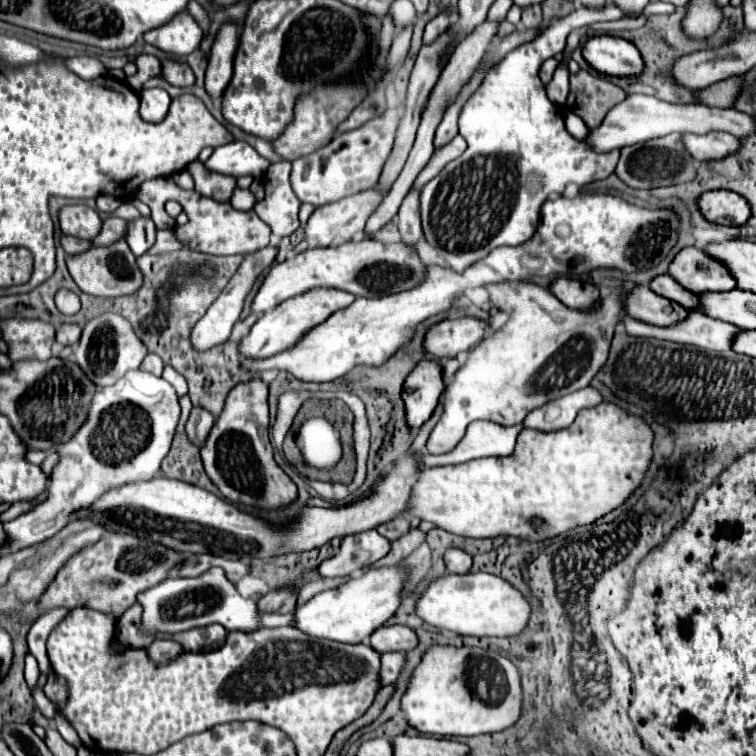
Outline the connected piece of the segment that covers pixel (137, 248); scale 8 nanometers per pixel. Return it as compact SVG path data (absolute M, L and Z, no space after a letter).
M140 217L136 221L130 221L128 223L130 229L128 229L128 235L126 235L126 243L130 245L132 253L136 257L140 257L142 253L146 253L152 245L154 245L154 235L156 235L156 227L150 219L146 217Z

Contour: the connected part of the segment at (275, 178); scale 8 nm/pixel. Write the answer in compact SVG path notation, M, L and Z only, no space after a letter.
M290 161L274 163L266 173L266 197L254 205L256 215L272 229L274 241L292 235L298 227L300 199L290 187Z

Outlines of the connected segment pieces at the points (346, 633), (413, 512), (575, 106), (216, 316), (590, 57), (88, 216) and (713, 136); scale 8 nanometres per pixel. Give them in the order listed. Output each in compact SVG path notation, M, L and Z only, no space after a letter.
M380 567L366 569L362 577L354 577L348 583L322 591L314 595L304 605L296 607L292 627L320 639L332 639L340 643L364 643L376 627L384 625L400 605L400 591L406 573L398 567Z
M600 403L598 407L592 407L588 411L580 411L580 415L576 417L576 423L572 423L566 429L560 431L552 431L552 433L536 433L536 431L520 431L518 435L518 443L516 443L516 455L512 455L512 459L496 459L496 457L488 457L488 459L476 459L472 463L462 463L462 465L446 465L446 467L432 467L432 469L424 469L420 473L420 477L414 481L412 491L410 491L410 499L408 505L404 509L404 517L408 519L420 519L420 521L430 521L436 527L454 533L454 535L462 535L462 537L498 537L498 535L514 535L526 541L544 541L550 537L556 537L572 527L578 525L586 525L586 523L594 523L598 517L606 515L608 511L616 509L618 505L622 505L630 493L640 485L650 457L652 457L652 439L654 433L652 429L634 415L628 415L626 411L622 411L620 407L612 405L612 403Z
M584 69L570 73L570 93L566 99L566 109L576 113L588 125L588 129L596 129L610 107L618 105L624 99L626 93L606 77L594 79L594 75Z
M268 245L268 247L264 247L264 249L260 249L260 251L256 251L254 255L250 255L250 257L246 257L244 261L242 261L242 265L240 265L240 269L236 271L236 275L230 279L230 283L226 285L226 289L220 293L220 297L210 305L210 309L206 311L206 315L196 323L196 327L192 327L192 333L190 333L190 343L192 343L192 347L196 349L196 351L208 351L208 349L212 349L212 347L216 347L216 345L222 345L222 343L226 343L228 341L228 337L230 337L230 331L232 331L232 325L238 321L238 317L240 317L240 311L242 311L242 303L244 303L244 297L248 295L248 291L250 291L250 287L252 287L252 283L254 283L254 279L258 277L258 273L262 271L262 269L266 269L266 267L270 267L272 265L272 261L274 261L274 257L276 257L276 247L272 247L272 245Z
M590 37L584 45L584 59L604 75L632 77L644 73L644 59L640 51L634 43L620 37Z
M68 205L60 211L60 227L66 235L90 241L100 233L102 217L86 205Z
M710 131L704 135L682 133L682 143L696 161L720 159L728 153L738 151L736 137L730 133L724 133L724 131Z

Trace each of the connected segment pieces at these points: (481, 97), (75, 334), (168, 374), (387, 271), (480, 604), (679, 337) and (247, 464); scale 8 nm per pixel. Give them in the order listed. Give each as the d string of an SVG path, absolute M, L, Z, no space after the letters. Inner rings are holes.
M606 3L600 9L578 7L570 15L554 21L532 43L518 47L516 51L512 51L512 55L506 55L506 59L500 61L484 77L482 85L464 103L458 119L458 129L460 129L458 133L466 139L468 149L458 159L450 161L420 191L420 213L422 213L424 237L436 249L436 253L442 259L446 259L446 263L454 271L464 271L464 267L476 263L476 259L482 259L494 247L526 243L536 231L542 203L554 193L560 195L568 183L576 183L582 187L586 183L606 179L610 173L614 173L620 151L610 151L608 155L596 155L594 151L586 151L584 143L574 139L566 131L562 113L546 97L544 83L538 77L538 69L548 57L554 57L556 53L564 51L566 37L574 27L584 27L594 21L614 21L622 17L626 17L626 13L614 3ZM530 171L544 175L544 187L536 195L530 195L526 189L526 175Z
M62 325L58 331L56 331L56 341L60 343L60 345L76 345L78 343L78 339L80 339L80 327L76 327L76 325Z
M164 367L164 373L162 373L162 377L176 389L176 393L178 393L178 397L182 397L182 395L186 395L186 391L188 391L188 385L186 385L186 381L184 381L184 377L182 375L178 375L176 371L172 371L172 367Z
M364 239L360 243L344 243L340 247L326 247L326 249L306 249L300 255L294 255L282 263L274 263L270 267L270 271L266 273L262 287L258 289L250 311L256 315L262 315L266 311L276 309L282 301L302 295L310 289L318 289L318 287L332 287L332 289L342 289L348 291L356 297L380 297L380 295L388 295L388 293L396 293L396 291L406 291L408 287L416 287L416 283L420 283L420 275L424 275L424 265L418 259L418 253L414 247L404 247L404 243L380 243L376 239Z
M466 573L466 575L442 575L434 579L426 591L418 597L416 615L446 631L454 631L458 635L476 635L476 637L510 637L518 635L530 615L530 605L508 581L490 575L490 573Z
M690 311L688 319L680 327L648 327L648 323L636 323L636 319L624 319L624 327L634 337L654 337L672 343L696 345L712 351L730 351L734 339L742 331L734 323L712 319L704 313Z
M260 379L240 383L228 395L228 403L202 447L202 463L220 493L240 505L256 509L282 509L298 499L298 487L274 461L268 439L268 385Z

